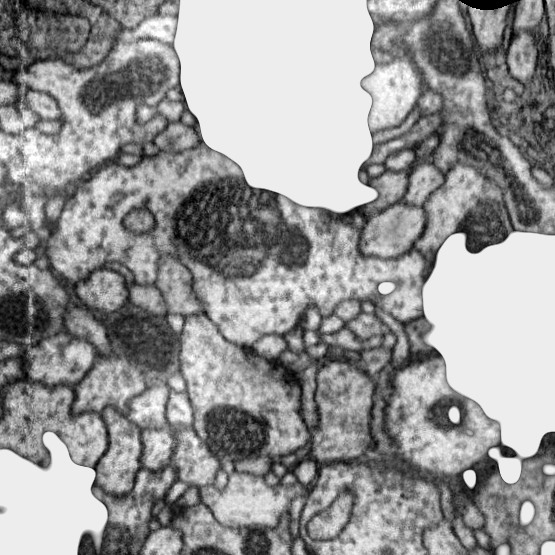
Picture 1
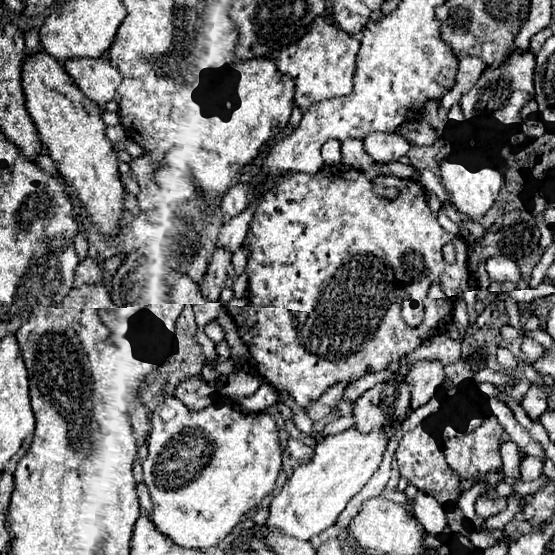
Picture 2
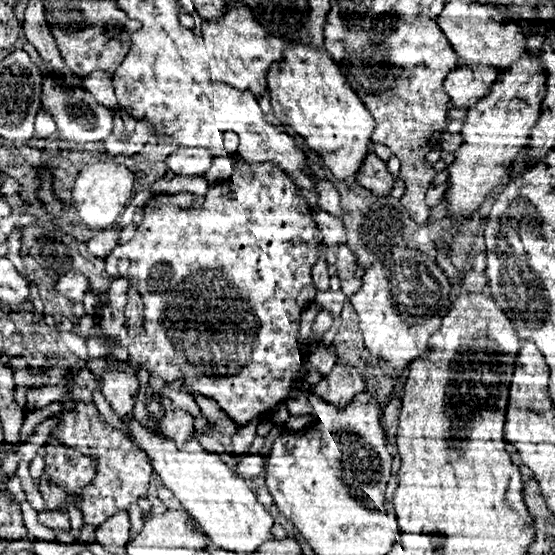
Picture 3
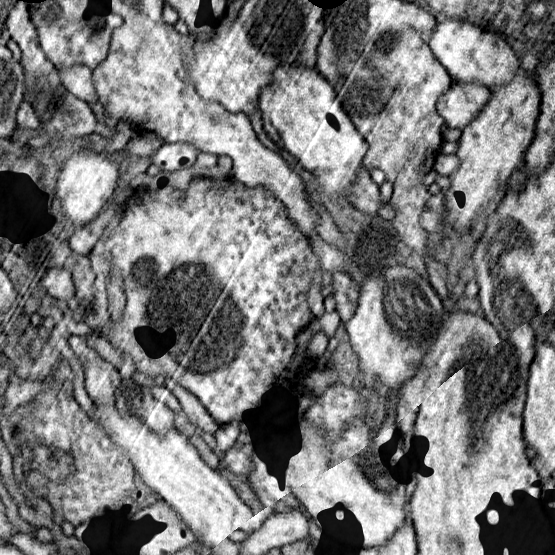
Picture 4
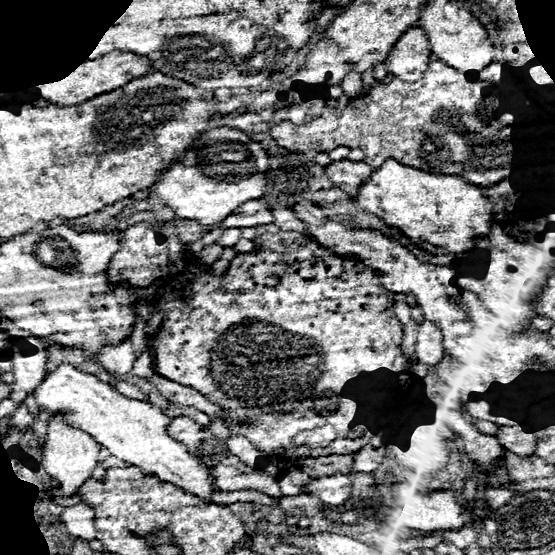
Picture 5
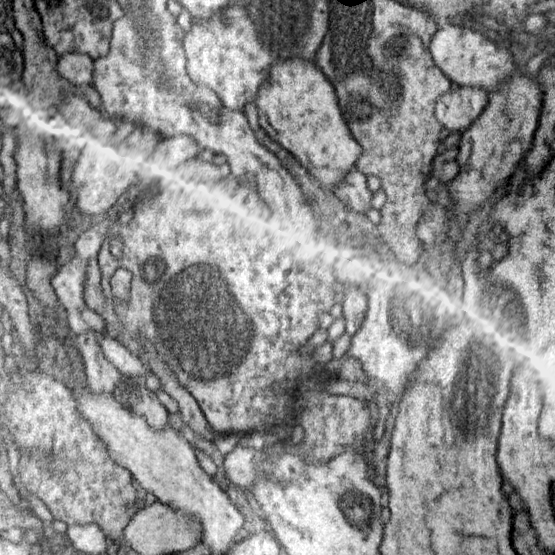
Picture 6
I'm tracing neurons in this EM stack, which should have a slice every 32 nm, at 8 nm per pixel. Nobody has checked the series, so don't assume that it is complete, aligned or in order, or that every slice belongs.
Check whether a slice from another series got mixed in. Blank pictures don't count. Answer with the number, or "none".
1

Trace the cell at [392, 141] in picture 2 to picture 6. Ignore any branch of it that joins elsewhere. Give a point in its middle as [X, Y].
[172, 152]

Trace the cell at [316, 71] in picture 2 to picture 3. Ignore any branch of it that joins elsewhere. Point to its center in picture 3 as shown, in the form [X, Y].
[237, 51]

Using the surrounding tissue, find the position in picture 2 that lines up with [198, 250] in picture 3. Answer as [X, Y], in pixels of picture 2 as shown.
[374, 234]

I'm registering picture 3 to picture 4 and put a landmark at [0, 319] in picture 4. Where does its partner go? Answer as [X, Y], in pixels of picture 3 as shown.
[18, 322]

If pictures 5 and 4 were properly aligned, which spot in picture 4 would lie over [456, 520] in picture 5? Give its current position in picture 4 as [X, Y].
[13, 160]

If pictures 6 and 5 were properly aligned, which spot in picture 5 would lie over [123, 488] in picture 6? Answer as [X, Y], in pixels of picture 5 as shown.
[120, 476]

